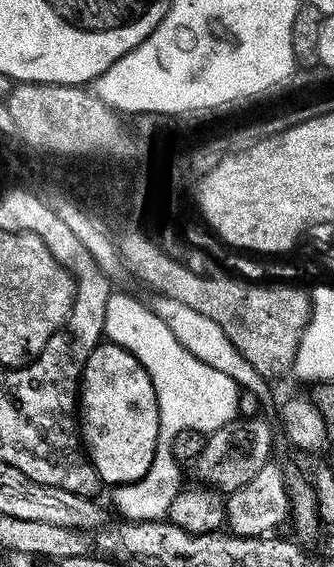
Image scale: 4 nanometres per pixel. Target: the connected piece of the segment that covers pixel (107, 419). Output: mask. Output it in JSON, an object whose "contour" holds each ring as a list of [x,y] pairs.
{"contour":[[[111,342],[90,353],[80,381],[81,437],[100,480],[110,486],[140,480],[152,464],[158,439],[156,389],[131,352]]]}

